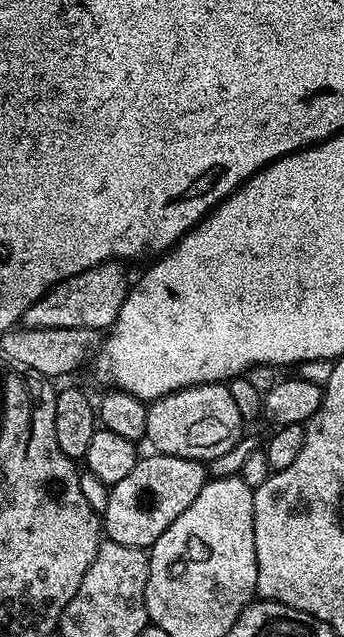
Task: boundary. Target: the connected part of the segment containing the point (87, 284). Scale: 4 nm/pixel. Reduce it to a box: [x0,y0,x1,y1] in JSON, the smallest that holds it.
[22,261,130,331]

